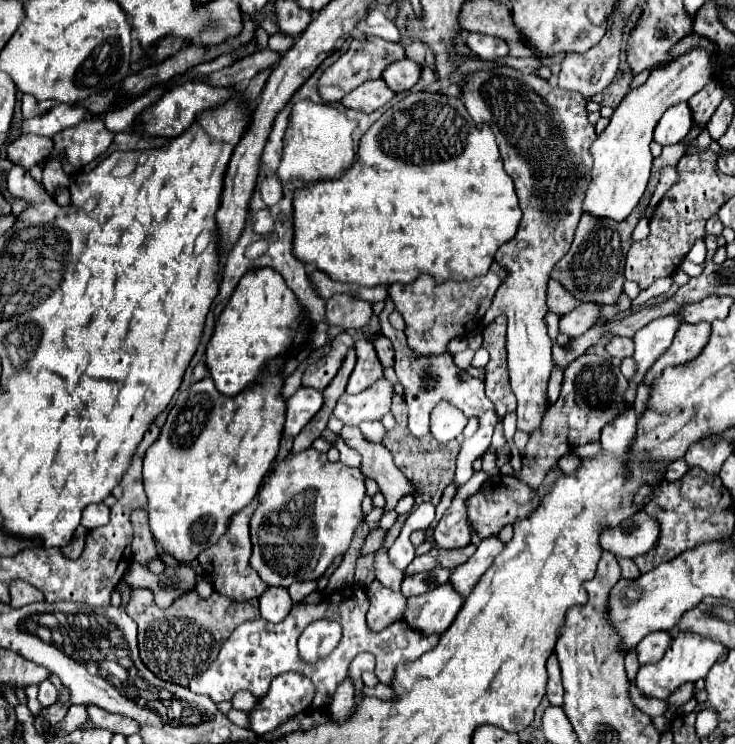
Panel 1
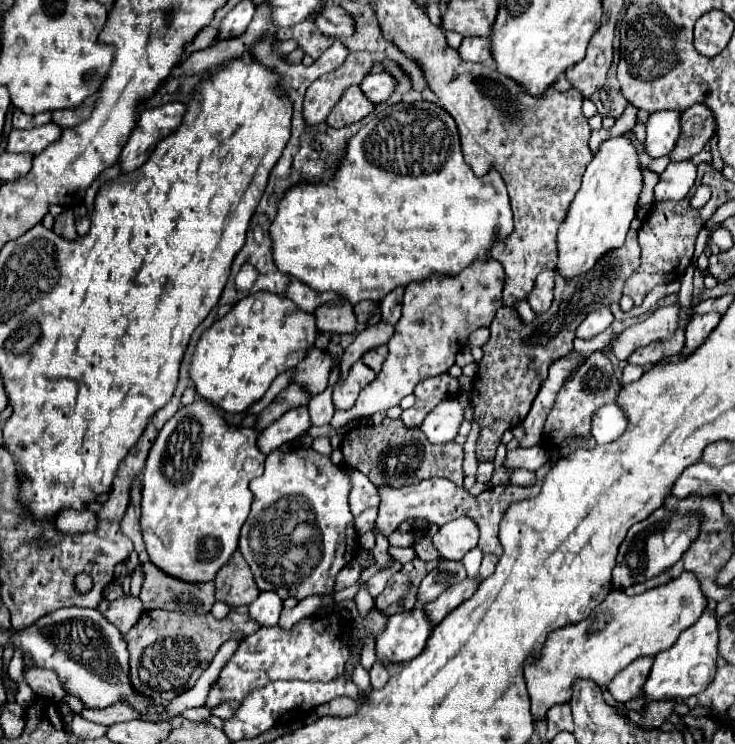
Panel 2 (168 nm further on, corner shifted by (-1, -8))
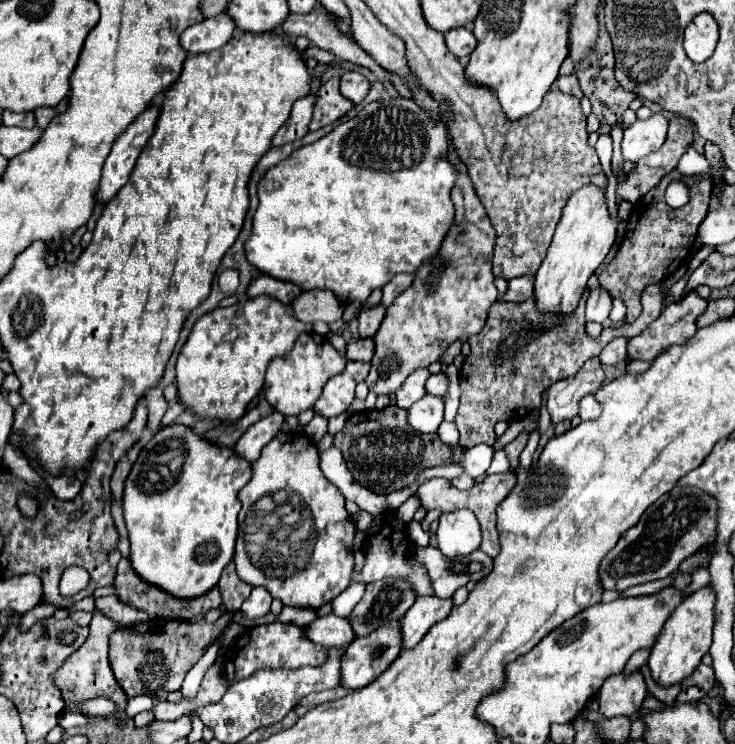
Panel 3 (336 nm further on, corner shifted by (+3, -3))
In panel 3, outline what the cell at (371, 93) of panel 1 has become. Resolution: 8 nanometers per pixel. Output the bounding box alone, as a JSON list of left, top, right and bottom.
[309,78,353,130]

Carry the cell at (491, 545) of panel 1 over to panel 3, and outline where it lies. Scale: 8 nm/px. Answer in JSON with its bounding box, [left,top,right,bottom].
[401,596,453,650]

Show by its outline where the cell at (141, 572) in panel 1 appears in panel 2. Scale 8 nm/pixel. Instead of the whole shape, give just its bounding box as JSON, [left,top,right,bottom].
[141,563,215,615]

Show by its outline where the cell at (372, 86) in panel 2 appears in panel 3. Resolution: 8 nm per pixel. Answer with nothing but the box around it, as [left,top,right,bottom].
[339,72,369,104]

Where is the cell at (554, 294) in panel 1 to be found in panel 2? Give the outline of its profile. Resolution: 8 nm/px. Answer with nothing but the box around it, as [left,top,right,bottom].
[527,271,555,313]

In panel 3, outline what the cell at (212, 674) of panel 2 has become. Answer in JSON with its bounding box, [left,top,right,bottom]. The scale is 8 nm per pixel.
[59,710,89,728]

